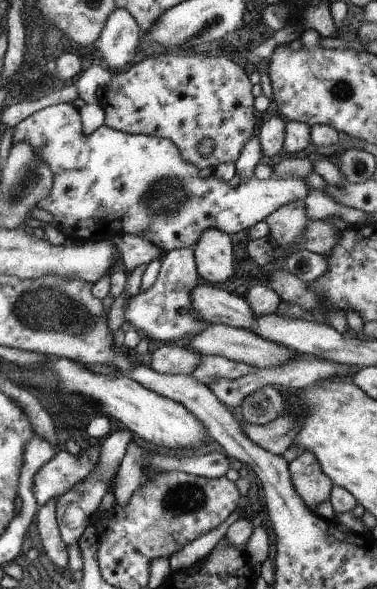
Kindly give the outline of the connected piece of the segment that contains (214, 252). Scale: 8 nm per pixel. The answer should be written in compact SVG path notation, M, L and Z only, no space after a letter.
M205 229L193 245L193 256L202 282L224 283L234 273L234 247L229 233Z

